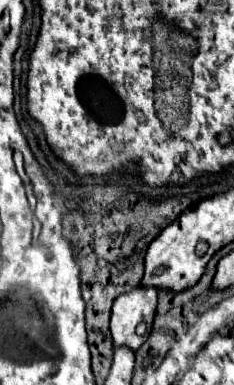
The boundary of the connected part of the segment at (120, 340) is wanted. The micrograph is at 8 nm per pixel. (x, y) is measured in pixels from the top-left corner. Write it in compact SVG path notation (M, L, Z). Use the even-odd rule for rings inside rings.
M136 286L130 292L120 294L114 300L110 320L114 346L128 346L132 350L138 350L146 342L146 336L138 336L136 326L140 322L152 326L156 304L158 304L158 290L152 286Z

